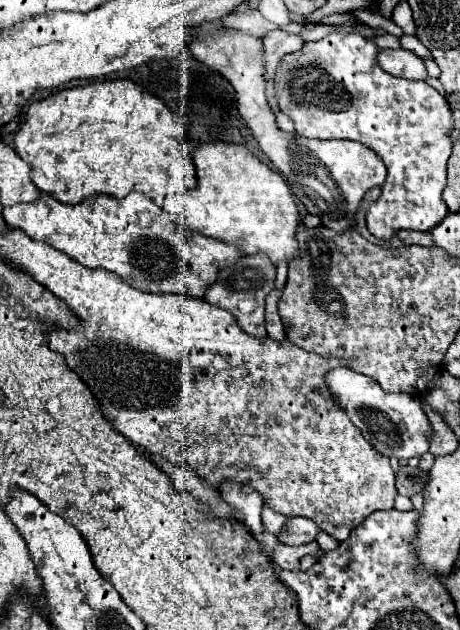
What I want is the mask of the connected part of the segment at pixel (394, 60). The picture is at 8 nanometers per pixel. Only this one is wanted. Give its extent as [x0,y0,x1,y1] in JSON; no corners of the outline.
[377,48,429,80]

